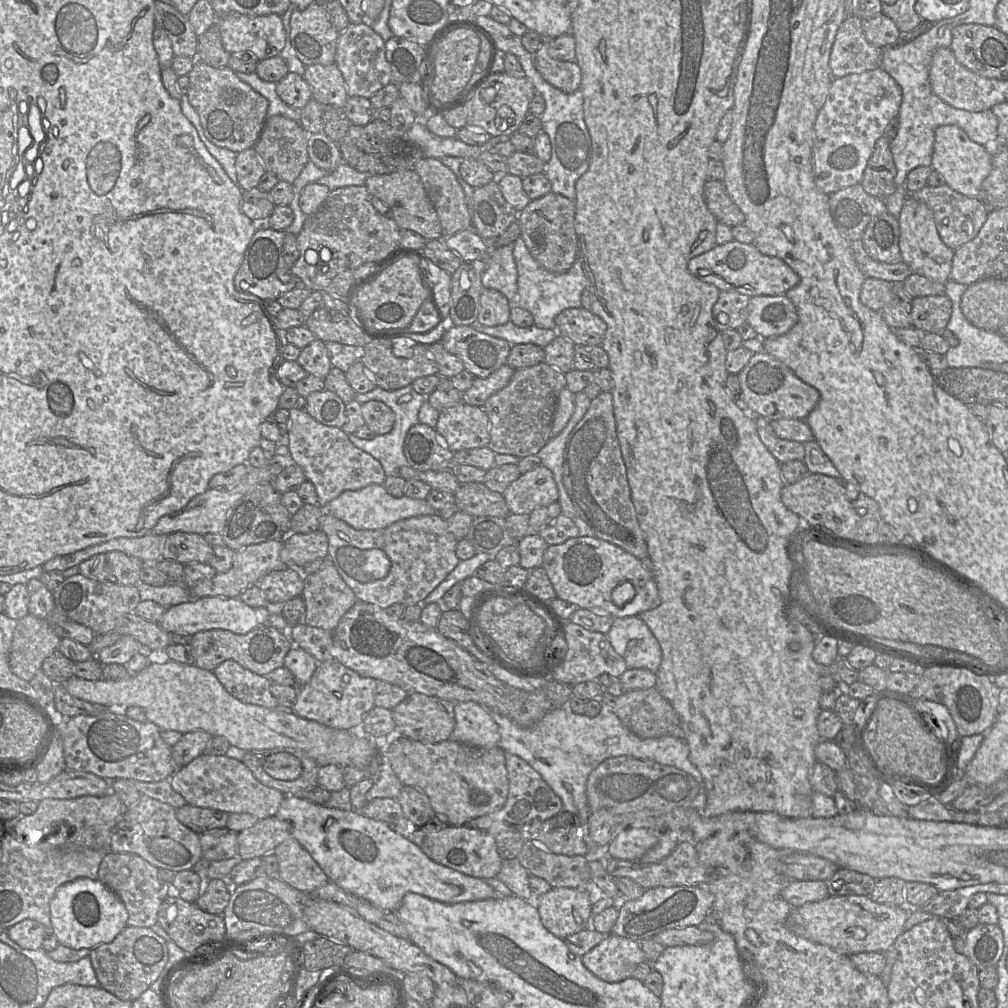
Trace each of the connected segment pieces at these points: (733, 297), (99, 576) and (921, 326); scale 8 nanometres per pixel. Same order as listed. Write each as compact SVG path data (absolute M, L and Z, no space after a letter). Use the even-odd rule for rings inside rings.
M720 291L712 309L715 328L718 331L737 329L747 323L750 297L735 291Z
M111 551L97 554L83 561L79 572L83 576L102 583L137 585L143 562L124 552Z
M944 294L912 299L911 326L919 332L936 333L946 328L952 313L952 302Z

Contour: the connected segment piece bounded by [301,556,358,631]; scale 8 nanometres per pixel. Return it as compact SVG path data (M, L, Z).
M328 556L319 571L303 575L304 588L301 598L306 607L304 623L333 631L342 616L358 599L327 558Z

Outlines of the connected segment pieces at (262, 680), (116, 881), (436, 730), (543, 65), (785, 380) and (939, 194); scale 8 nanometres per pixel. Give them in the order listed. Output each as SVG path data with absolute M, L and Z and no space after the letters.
M234 660L220 663L212 672L225 689L241 702L265 708L279 708L271 694L268 677L245 669Z
M108 852L98 869L98 879L112 889L124 903L127 912L127 926L151 928L157 923L158 911L168 897L169 884L158 875L158 868L152 866L134 853Z
M409 693L406 699L392 710L399 736L423 743L440 743L451 738L456 725L454 702L421 693Z
M548 39L533 55L533 64L544 80L567 94L575 92L581 85L578 64L552 58L548 53Z
M766 352L754 353L738 374L742 406L752 415L767 420L802 419L817 406L820 394L817 389L803 382L783 362Z
M947 184L937 187L926 185L918 191L910 193L909 196L925 203L931 209L941 240L953 250L972 240L978 234L989 212L979 199L963 195Z

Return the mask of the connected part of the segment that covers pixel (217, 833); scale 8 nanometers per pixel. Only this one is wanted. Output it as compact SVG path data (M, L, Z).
M227 828L199 834L202 858L207 861L220 861L236 857L239 852L237 834Z

